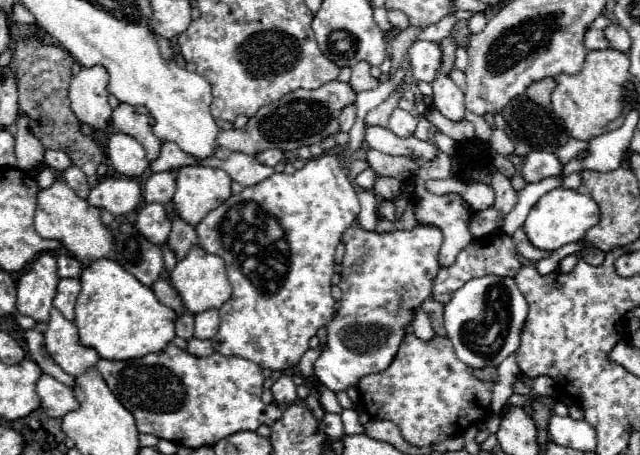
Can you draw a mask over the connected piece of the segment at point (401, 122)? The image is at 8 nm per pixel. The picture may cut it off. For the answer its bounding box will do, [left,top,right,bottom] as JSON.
[390,108,418,138]

